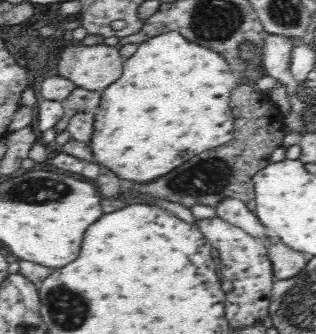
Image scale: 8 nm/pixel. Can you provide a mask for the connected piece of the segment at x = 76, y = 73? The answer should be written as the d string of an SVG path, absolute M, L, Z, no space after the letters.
M82 42L65 43L60 48L58 74L76 86L102 92L120 78L124 58L118 49L104 43L84 46Z

